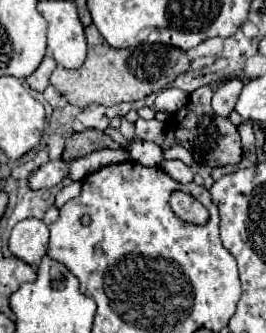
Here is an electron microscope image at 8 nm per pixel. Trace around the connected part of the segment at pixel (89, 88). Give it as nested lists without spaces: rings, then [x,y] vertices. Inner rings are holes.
[[[91,24],[85,28],[87,36],[87,58],[79,70],[67,70],[57,66],[51,74],[51,84],[63,94],[73,106],[85,108],[89,104],[115,106],[121,102],[143,100],[151,92],[167,88],[179,74],[189,70],[189,58],[183,50],[165,44],[139,44],[137,48],[115,50],[111,48],[99,30]],[[131,66],[131,68],[129,68]]]

